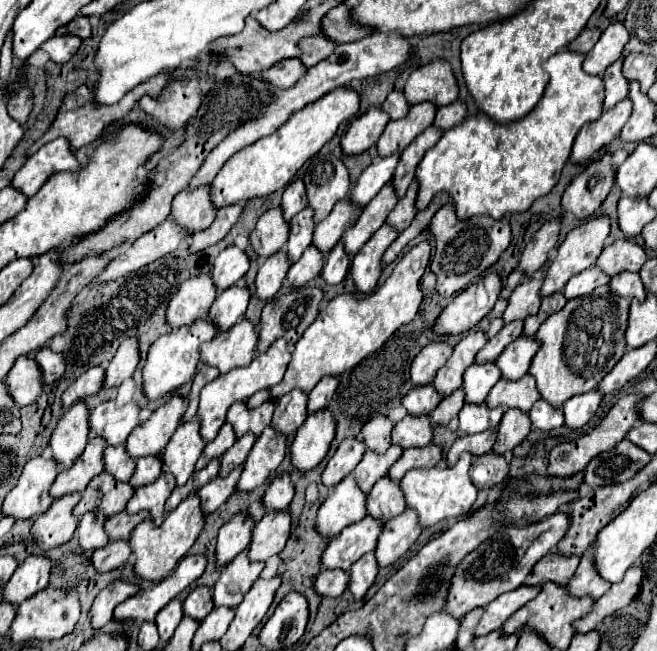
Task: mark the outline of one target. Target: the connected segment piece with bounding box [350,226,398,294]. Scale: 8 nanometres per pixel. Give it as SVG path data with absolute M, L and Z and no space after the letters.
M382 226L374 232L374 236L362 246L362 250L352 258L350 264L350 278L354 280L356 292L368 294L376 288L378 276L380 276L380 258L386 252L386 248L392 244L392 240L398 234L390 230L390 226Z

